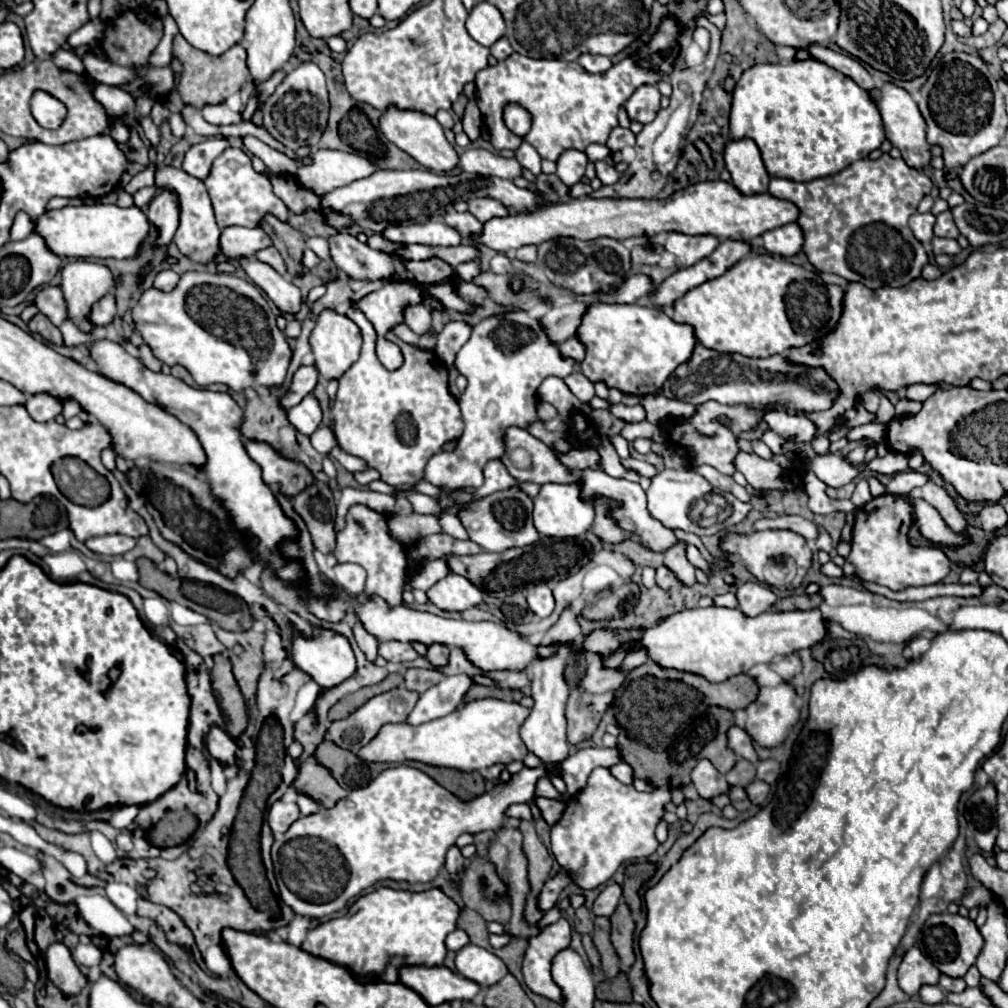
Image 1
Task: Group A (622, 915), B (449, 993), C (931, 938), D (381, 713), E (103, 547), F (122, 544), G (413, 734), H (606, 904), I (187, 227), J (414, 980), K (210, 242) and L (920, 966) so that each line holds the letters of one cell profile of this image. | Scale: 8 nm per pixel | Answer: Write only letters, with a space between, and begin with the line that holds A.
A
B J
C
D
E F
G
H
I K
L

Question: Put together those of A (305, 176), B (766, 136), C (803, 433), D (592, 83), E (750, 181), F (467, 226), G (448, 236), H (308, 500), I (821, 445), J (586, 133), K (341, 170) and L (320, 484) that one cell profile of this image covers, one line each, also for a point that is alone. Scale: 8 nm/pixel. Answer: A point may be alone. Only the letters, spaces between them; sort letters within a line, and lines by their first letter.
A K
B
C
D J
E
F
G
H L
I

